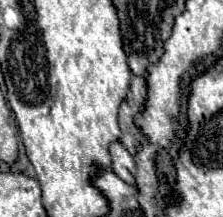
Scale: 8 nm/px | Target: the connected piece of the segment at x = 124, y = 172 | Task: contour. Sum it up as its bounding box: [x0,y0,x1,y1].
[110,141,136,183]

